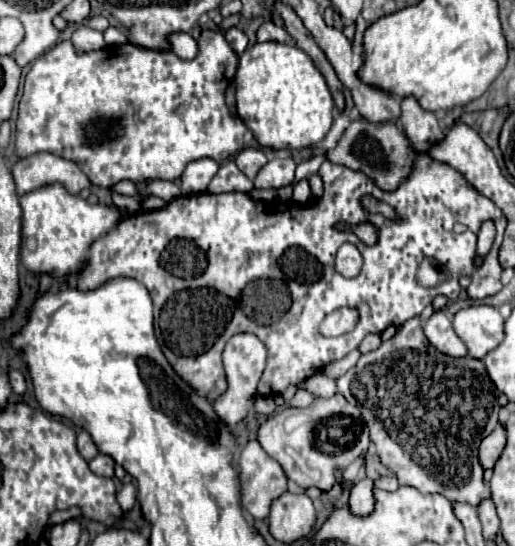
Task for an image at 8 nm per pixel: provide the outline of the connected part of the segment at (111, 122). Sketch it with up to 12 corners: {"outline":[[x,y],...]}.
{"outline":[[216,30],[32,64],[16,154],[92,184],[176,180],[244,148]]}

